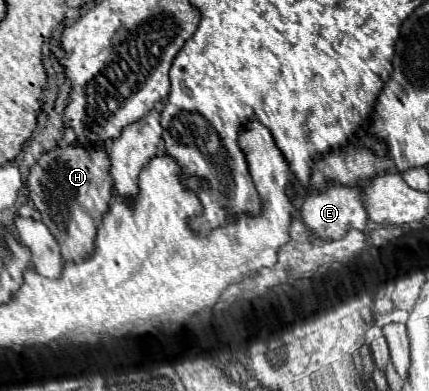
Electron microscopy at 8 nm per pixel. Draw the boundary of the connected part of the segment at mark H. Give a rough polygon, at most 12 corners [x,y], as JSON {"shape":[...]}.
{"shape":[[73,143],[31,167],[29,199],[63,259],[95,249],[107,151]]}

